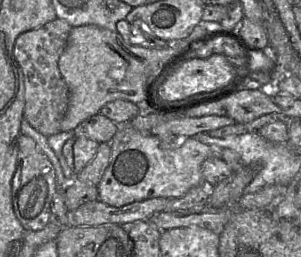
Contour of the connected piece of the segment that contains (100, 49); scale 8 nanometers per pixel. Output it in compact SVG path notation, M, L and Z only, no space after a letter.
M201 22L192 33L179 41L167 42L165 48L132 46L117 32L96 25L73 27L66 47L59 58L59 70L69 88L69 105L60 131L70 132L98 114L101 108L115 100L127 100L142 107L147 104L150 86L155 77L169 64L182 57L198 40L222 30L220 23Z

